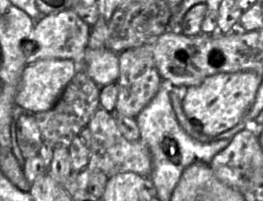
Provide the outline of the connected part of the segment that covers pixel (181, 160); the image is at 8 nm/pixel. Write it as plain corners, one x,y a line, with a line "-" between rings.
176,124
178,139
170,139
174,141
178,147
176,152
179,152
173,157
172,161
175,167
179,168
180,176
184,170
195,162
204,162
210,164
214,156
225,149
231,139
223,139
216,142
200,142
188,135
180,124

